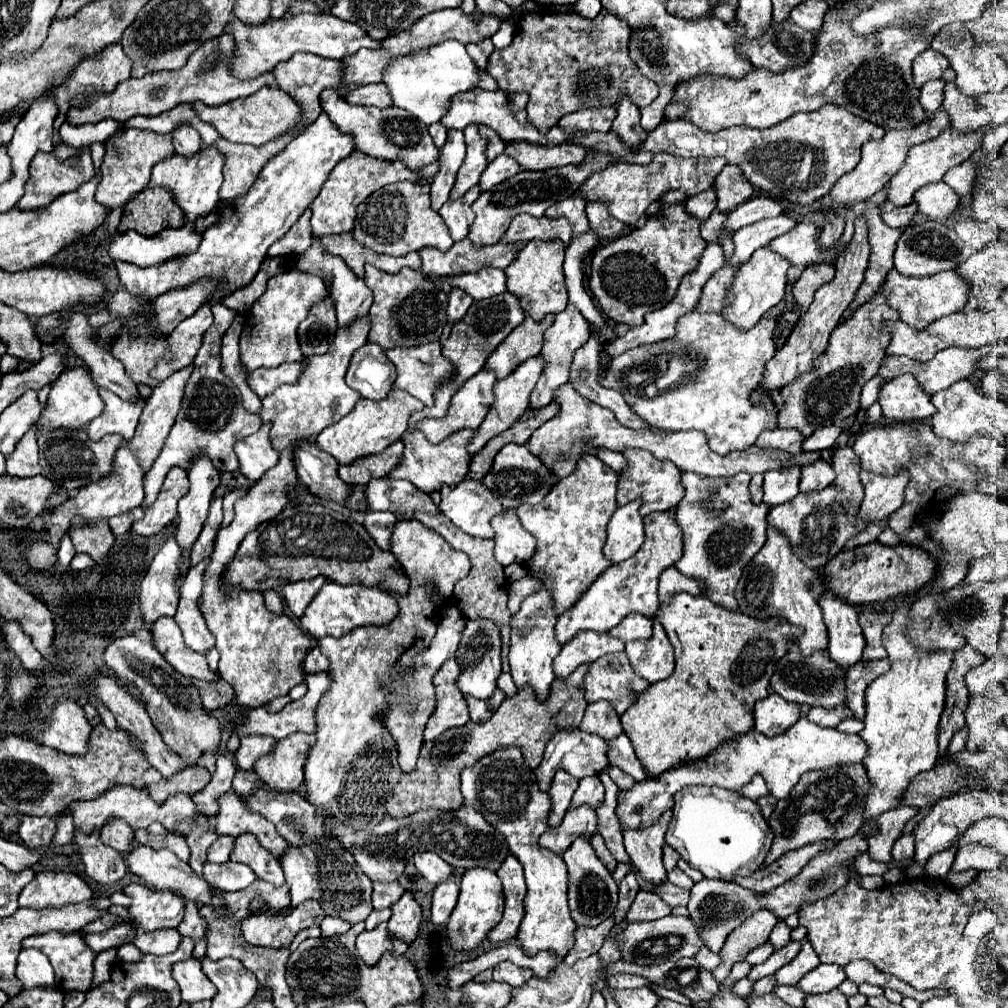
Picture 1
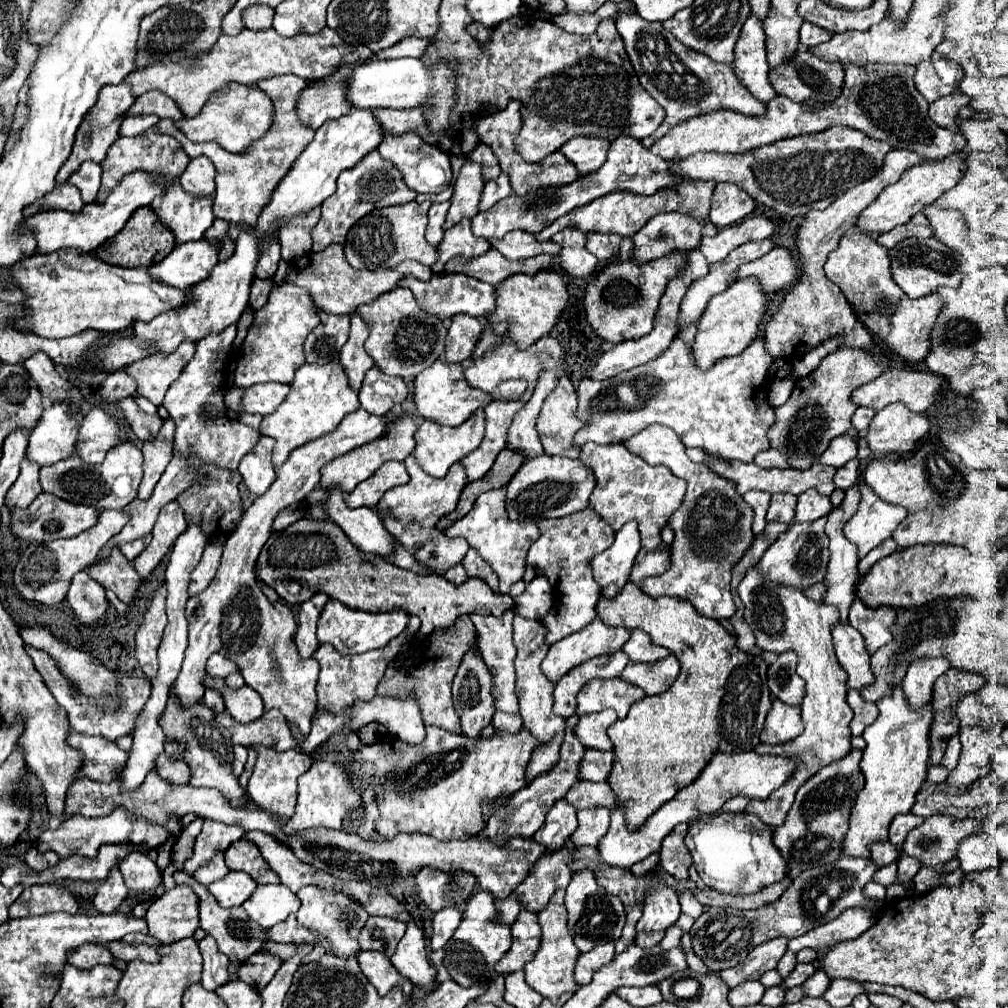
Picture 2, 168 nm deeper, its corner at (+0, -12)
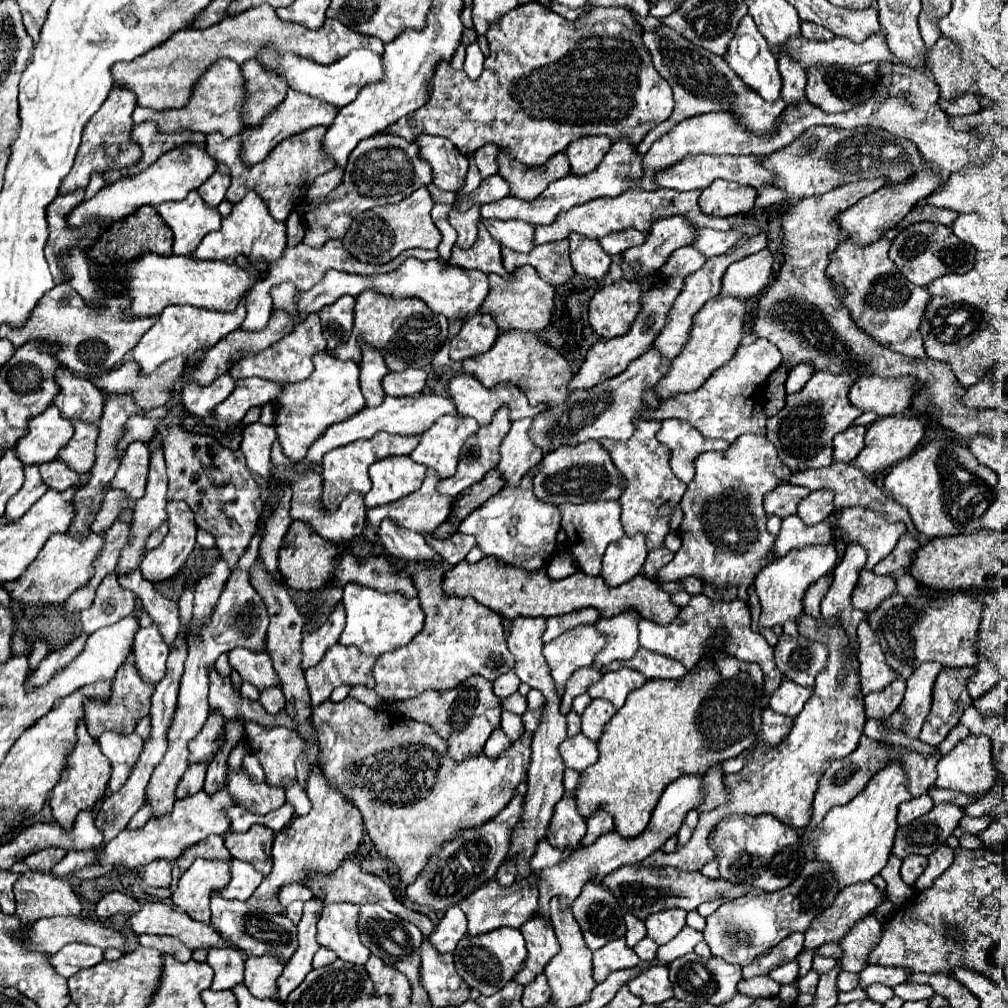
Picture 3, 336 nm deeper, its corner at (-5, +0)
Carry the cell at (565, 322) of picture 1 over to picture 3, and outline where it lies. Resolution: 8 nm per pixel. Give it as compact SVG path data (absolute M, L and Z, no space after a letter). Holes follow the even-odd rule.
M521 419L511 423L511 431L501 443L499 471L507 485L517 485L525 473L529 473L543 457L543 451L529 437L529 425L533 419Z

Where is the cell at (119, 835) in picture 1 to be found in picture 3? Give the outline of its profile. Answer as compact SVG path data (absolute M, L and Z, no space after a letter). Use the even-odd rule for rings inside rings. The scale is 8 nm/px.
M165 859L151 861L139 869L139 877L149 885L149 887L169 887L171 883L171 863Z

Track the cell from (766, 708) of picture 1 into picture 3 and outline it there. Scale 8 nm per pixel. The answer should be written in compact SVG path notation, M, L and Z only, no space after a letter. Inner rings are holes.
M785 679L771 695L769 699L769 709L773 709L775 713L779 715L785 715L785 717L791 717L795 719L803 705L807 703L807 699L811 697L813 689L807 689L807 687L801 687L789 679Z

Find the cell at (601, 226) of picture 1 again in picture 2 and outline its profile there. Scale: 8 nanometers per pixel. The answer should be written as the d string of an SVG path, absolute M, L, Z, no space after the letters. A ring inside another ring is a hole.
M588 233L588 251L596 255L600 261L608 261L618 255L622 237L620 235L600 235L600 233Z

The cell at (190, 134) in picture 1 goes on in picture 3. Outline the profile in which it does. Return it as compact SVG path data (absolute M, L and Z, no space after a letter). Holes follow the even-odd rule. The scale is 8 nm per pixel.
M217 163L217 169L215 173L197 189L197 193L205 199L207 205L211 207L217 207L223 197L225 197L225 191L229 187L229 175L227 175L227 165L225 163Z

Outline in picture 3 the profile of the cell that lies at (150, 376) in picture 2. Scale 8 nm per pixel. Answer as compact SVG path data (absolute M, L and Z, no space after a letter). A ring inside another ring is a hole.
M173 357L173 361L165 361L165 365L159 365L151 375L145 375L135 361L127 361L105 373L95 385L107 393L129 393L139 407L153 409L171 399L171 383L181 377L183 367L185 359Z

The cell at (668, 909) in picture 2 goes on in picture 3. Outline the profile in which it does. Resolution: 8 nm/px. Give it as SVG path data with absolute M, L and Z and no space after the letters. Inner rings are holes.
M665 909L661 913L653 913L645 919L647 925L647 937L651 937L653 941L657 941L659 945L667 943L669 939L673 939L679 929L685 925L685 911L681 909Z

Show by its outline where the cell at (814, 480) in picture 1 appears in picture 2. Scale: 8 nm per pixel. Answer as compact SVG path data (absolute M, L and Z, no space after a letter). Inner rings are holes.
M816 489L802 493L798 497L798 507L796 507L796 517L794 523L806 523L806 521L816 521L820 517L826 517L832 511L832 503L828 497L816 493Z

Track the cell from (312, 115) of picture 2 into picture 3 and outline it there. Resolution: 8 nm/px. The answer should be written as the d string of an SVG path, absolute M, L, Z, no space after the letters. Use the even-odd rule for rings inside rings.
M289 89L285 101L269 115L265 117L265 121L259 125L259 127L247 127L241 137L243 137L243 149L241 149L241 157L243 161L247 161L247 165L253 165L261 159L265 159L265 155L283 139L299 133L299 131L305 131L309 127L317 127L317 125L323 125L323 127L329 127L333 117L337 115L339 107L335 105L329 105L325 101L319 101L317 97L309 97L307 93L301 93L301 91L295 91L295 89Z

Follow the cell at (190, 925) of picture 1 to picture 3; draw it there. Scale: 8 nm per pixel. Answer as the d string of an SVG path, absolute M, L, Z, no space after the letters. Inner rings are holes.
M213 947L213 949L209 949L207 961L215 971L211 989L231 989L233 985L243 981L245 953L241 953L241 949Z

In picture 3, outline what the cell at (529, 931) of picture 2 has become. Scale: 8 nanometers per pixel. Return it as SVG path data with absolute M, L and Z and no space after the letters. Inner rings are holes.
M533 917L519 927L519 931L527 941L527 959L521 971L515 975L515 981L527 985L537 973L543 973L549 959L559 953L559 941L547 917Z

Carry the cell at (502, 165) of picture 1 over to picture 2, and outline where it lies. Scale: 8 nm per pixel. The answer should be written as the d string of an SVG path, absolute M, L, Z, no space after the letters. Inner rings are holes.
M504 173L492 181L486 181L482 197L480 197L480 211L494 207L498 201L506 199L510 193L512 193L510 181L508 181L508 175L504 175Z

